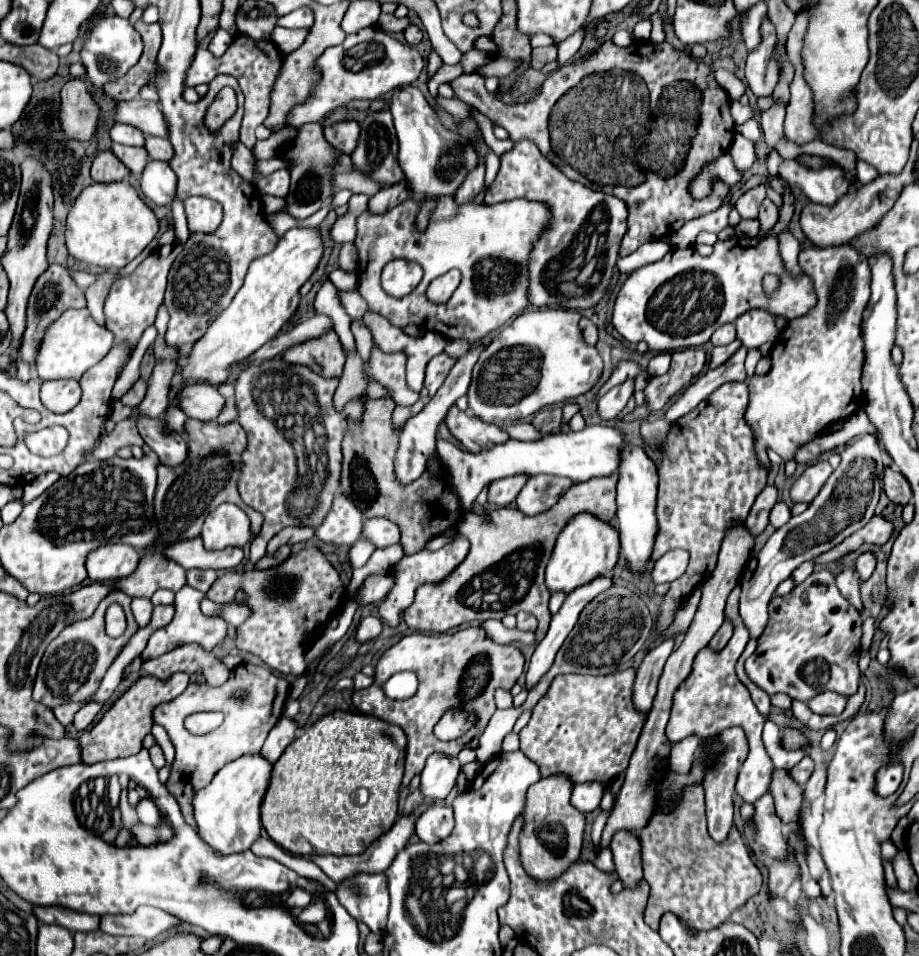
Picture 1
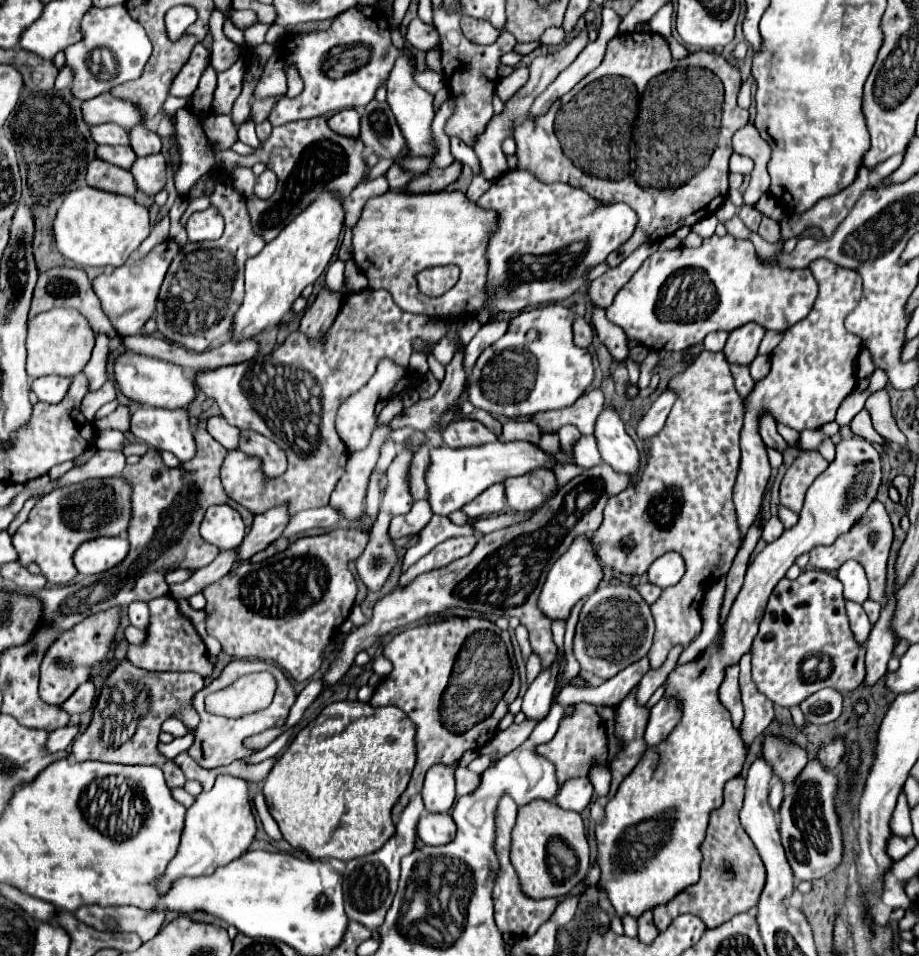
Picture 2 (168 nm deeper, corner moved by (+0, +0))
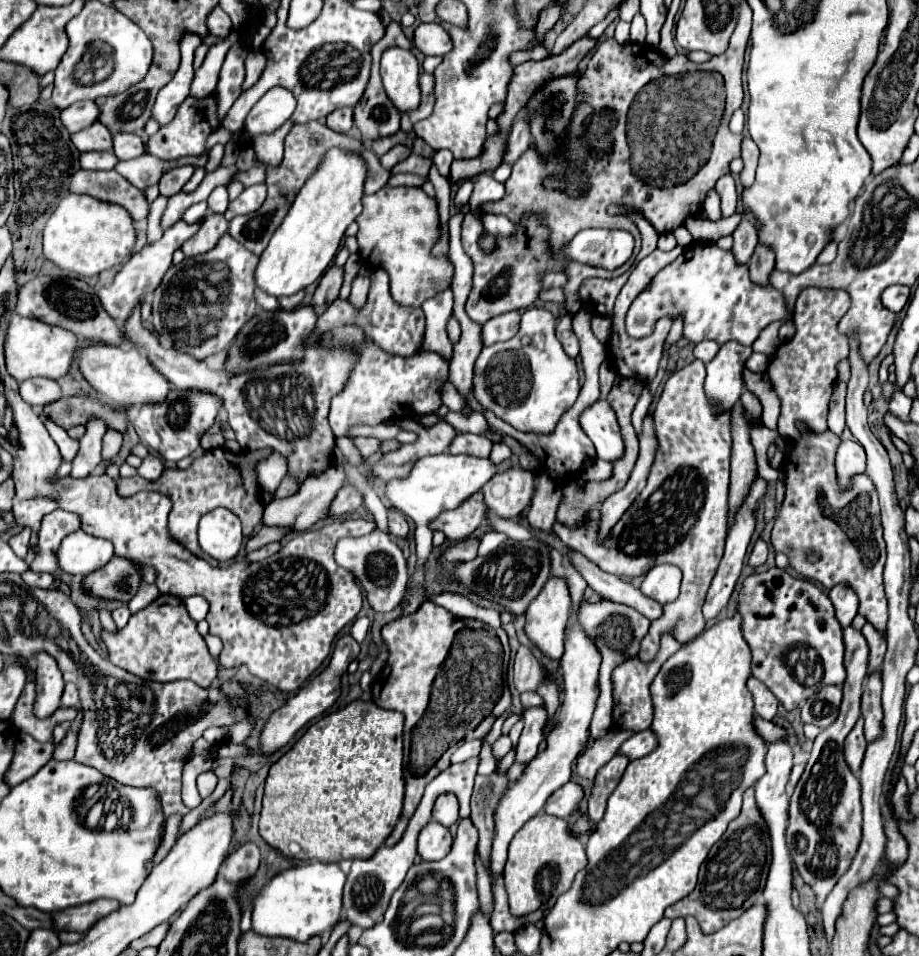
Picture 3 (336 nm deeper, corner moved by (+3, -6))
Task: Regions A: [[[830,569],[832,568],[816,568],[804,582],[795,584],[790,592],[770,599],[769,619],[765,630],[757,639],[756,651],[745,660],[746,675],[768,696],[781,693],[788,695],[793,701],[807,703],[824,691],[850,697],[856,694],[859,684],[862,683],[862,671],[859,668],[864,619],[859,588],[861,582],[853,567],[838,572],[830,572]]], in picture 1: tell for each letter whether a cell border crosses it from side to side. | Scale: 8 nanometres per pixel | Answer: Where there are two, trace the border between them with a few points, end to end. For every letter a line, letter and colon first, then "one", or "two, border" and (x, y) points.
A: two, border (836, 572), (834, 580), (840, 594), (862, 615)

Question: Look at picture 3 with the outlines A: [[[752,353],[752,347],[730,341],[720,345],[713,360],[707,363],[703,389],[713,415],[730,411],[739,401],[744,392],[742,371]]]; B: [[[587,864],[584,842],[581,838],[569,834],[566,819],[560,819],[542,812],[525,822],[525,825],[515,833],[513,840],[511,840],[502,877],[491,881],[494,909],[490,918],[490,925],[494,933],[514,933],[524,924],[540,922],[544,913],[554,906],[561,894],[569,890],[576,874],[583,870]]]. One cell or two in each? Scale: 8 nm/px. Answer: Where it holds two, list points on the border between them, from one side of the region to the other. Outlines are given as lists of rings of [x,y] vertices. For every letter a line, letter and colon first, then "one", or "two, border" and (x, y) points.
A: one
B: two, border (502, 876), (508, 911), (514, 917), (520, 917), (539, 909), (544, 912)

